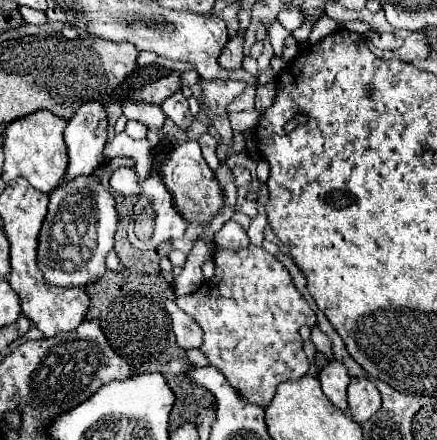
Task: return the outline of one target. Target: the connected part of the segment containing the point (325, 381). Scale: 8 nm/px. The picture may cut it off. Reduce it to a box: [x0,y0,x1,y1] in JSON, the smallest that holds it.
[320,362,350,412]

